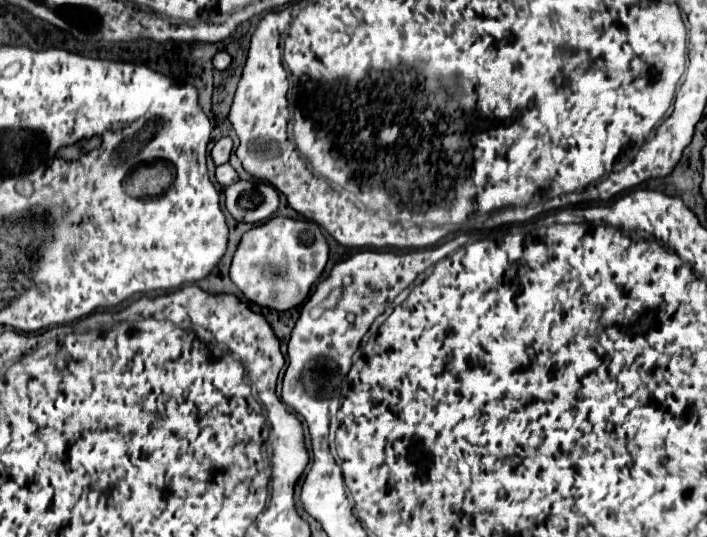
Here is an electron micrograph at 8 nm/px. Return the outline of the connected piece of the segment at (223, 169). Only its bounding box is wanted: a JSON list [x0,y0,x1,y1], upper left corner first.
[216,164,238,186]

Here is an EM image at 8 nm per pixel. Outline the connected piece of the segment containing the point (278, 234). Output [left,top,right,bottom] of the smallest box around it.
[230,216,328,310]

